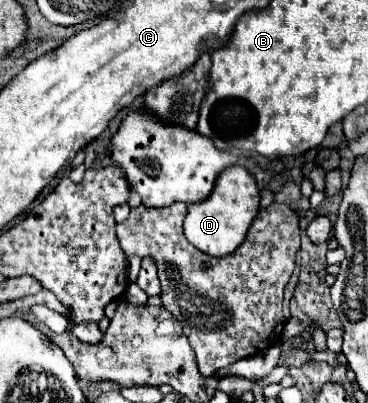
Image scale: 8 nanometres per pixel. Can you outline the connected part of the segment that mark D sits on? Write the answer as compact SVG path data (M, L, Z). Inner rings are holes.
M240 165L226 167L216 179L212 195L208 195L204 203L188 205L188 215L184 219L184 235L196 249L208 255L214 257L230 255L246 239L246 231L254 221L254 217L258 215L258 209L260 209L260 191L256 187L254 175Z

